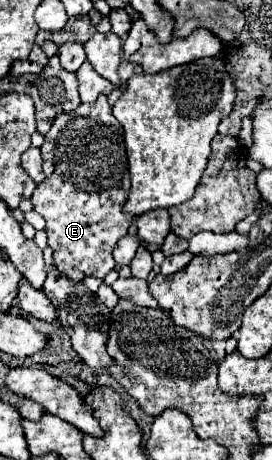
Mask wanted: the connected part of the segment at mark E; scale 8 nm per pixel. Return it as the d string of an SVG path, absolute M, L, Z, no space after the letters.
M100 95L92 105L58 115L40 151L46 179L36 187L32 205L46 219L54 263L72 281L82 281L84 275L104 279L116 265L112 257L116 241L128 233L134 221L130 213L122 211L130 189L124 131L112 115L106 95Z

